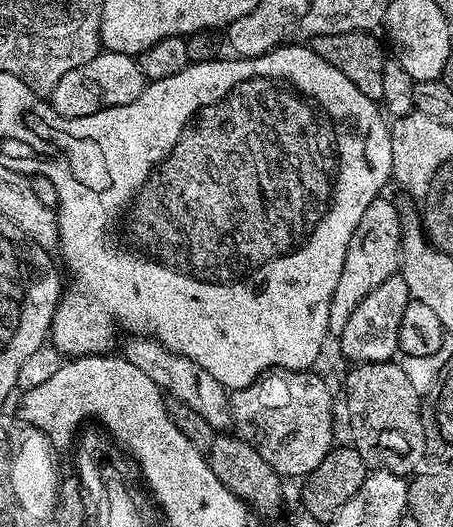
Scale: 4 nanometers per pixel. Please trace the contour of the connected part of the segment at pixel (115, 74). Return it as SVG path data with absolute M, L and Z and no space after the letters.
M111 50L100 52L88 64L80 64L72 72L60 78L60 84L48 96L50 107L65 118L92 116L92 112L107 110L113 106L132 104L144 92L148 80L140 72L137 61L129 54L117 54Z

